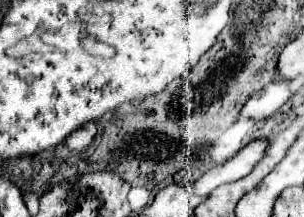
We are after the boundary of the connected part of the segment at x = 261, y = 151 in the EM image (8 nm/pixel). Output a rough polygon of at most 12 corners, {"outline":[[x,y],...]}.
{"outline":[[271,140],[249,142],[233,158],[209,168],[195,194],[247,176],[267,154]]}

